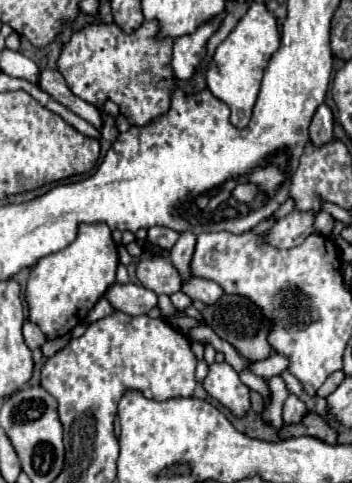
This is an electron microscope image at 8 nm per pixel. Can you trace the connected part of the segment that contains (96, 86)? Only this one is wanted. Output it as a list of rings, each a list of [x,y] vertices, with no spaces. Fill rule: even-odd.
[[[94,21],[72,33],[70,41],[62,47],[58,57],[58,71],[76,97],[96,107],[102,107],[106,101],[114,101],[130,125],[144,127],[166,115],[170,109],[170,97],[176,87],[180,87],[186,95],[194,95],[206,89],[204,75],[198,69],[186,81],[174,75],[170,65],[174,39],[160,39],[158,33],[158,21],[144,21],[132,33],[124,33],[116,23]]]

